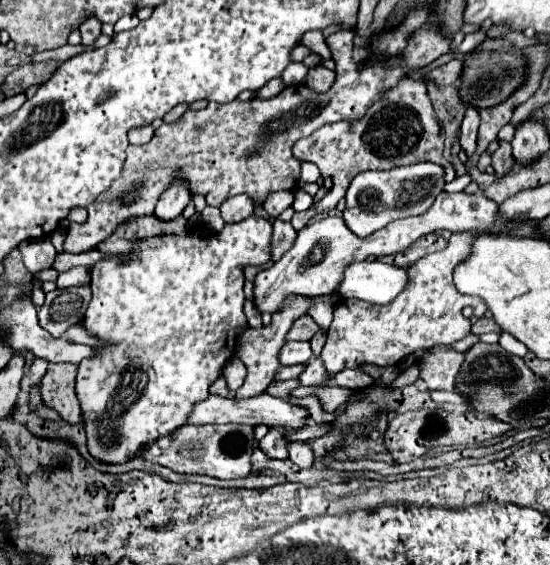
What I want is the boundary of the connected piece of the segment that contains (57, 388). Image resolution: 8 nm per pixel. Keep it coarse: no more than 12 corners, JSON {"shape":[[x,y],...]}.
{"shape":[[49,364],[41,382],[47,406],[79,422],[75,364]]}

